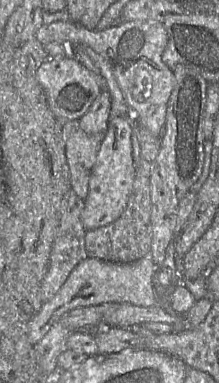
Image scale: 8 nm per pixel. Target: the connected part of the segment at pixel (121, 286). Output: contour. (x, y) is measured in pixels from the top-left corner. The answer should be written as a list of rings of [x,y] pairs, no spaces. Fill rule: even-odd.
[[[149,251],[141,259],[131,263],[107,262],[87,257],[70,273],[59,291],[49,301],[43,303],[39,313],[28,325],[28,339],[37,344],[59,319],[67,312],[79,308],[105,303],[129,303],[135,306],[152,307],[157,305],[154,289],[156,266]]]

